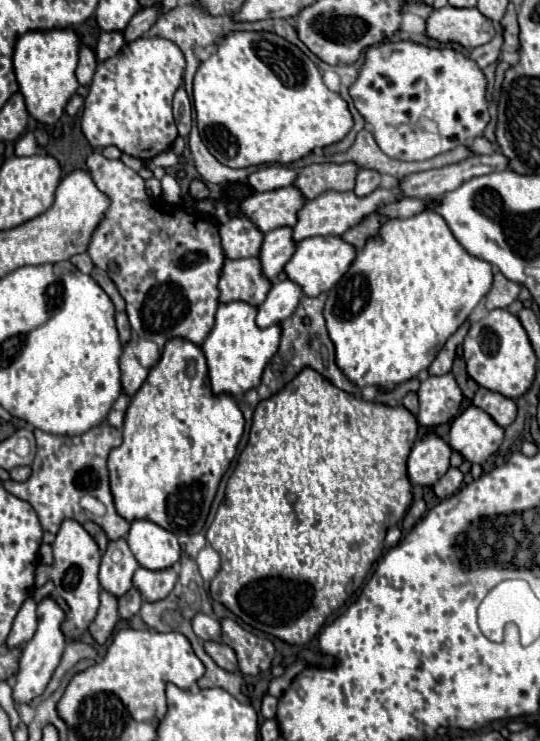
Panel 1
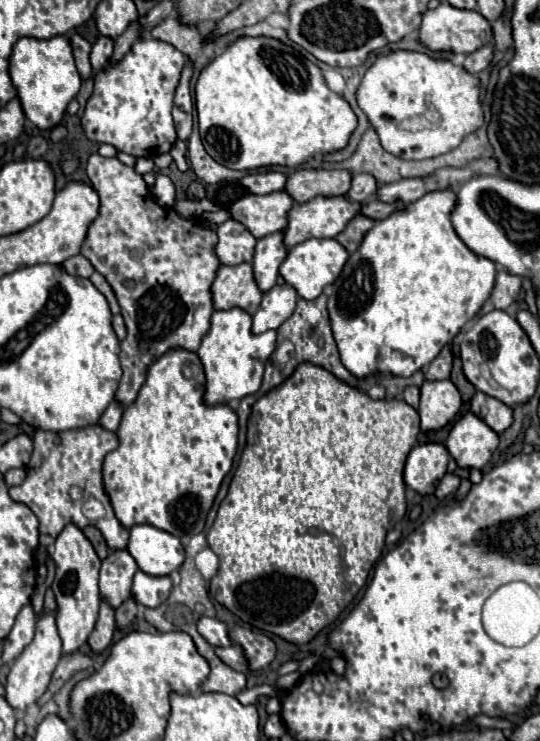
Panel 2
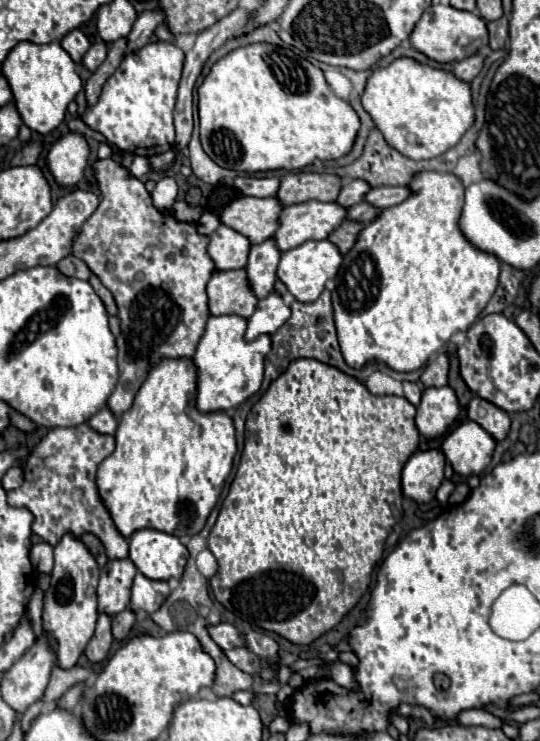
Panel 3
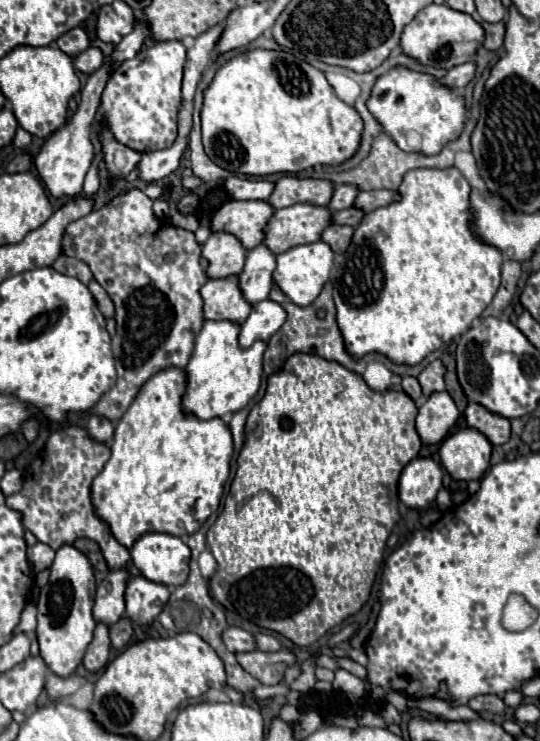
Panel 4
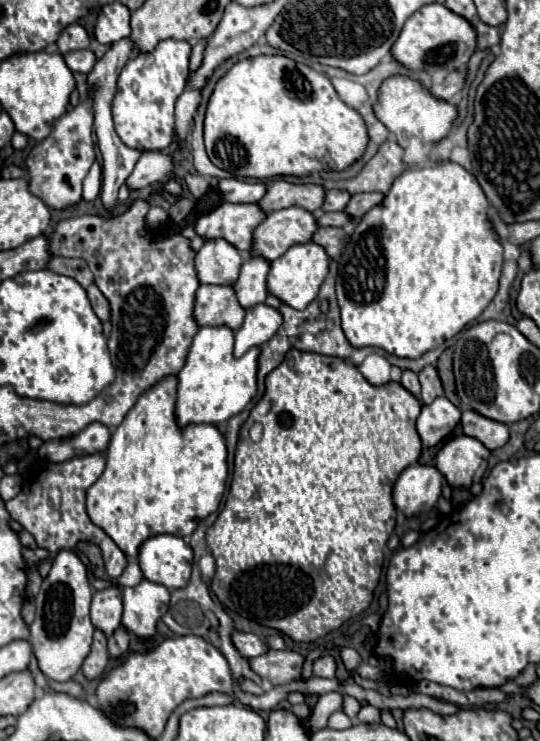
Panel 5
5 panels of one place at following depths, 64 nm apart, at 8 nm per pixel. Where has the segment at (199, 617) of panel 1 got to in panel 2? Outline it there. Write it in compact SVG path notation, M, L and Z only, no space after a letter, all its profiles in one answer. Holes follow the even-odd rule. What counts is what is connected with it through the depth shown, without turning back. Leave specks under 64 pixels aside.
M200 618L198 632L212 644L212 646L232 646L232 638L228 636L228 626L216 618Z

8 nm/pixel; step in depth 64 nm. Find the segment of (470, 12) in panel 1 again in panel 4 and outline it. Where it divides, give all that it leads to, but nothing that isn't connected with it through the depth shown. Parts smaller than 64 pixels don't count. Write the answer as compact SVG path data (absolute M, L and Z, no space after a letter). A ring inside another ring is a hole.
M430 4L422 8L416 14L416 18L404 28L400 38L400 48L402 54L424 66L450 70L458 64L472 62L478 46L482 46L482 40L484 40L484 30L472 16L456 12L446 4Z

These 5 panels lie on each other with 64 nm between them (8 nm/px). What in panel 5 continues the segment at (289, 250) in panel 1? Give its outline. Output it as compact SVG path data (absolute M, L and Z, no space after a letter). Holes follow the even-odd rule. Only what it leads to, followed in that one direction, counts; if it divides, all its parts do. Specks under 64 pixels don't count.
M248 258L242 268L240 276L234 282L234 292L238 298L238 304L248 310L256 304L262 304L266 300L266 276L268 276L270 264L264 258Z

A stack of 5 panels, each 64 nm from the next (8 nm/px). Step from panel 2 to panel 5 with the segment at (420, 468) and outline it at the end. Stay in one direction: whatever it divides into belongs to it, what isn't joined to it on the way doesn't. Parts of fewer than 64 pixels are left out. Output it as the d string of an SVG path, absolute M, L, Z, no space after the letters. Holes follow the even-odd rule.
M414 464L398 476L392 490L392 500L406 518L412 518L422 510L430 512L438 504L440 492L442 474L434 466Z

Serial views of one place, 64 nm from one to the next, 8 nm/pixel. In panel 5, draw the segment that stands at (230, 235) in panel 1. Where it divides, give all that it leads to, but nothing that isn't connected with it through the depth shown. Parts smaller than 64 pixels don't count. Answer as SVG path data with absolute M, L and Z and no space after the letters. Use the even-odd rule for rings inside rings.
M218 238L218 240L206 242L198 250L194 266L196 266L200 284L232 286L238 278L238 272L242 266L242 256L232 244Z

